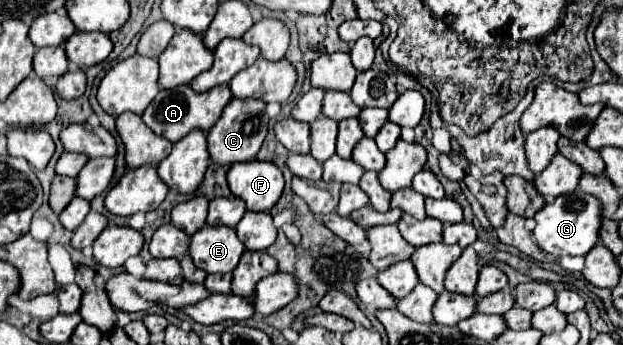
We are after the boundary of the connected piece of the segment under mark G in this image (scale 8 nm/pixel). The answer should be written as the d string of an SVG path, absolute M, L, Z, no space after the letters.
M577 188L575 192L557 196L555 202L545 204L545 208L541 208L535 214L535 220L537 220L537 226L533 230L533 236L537 238L537 244L541 250L549 252L555 258L561 258L565 254L585 256L599 242L597 232L601 228L601 200Z

